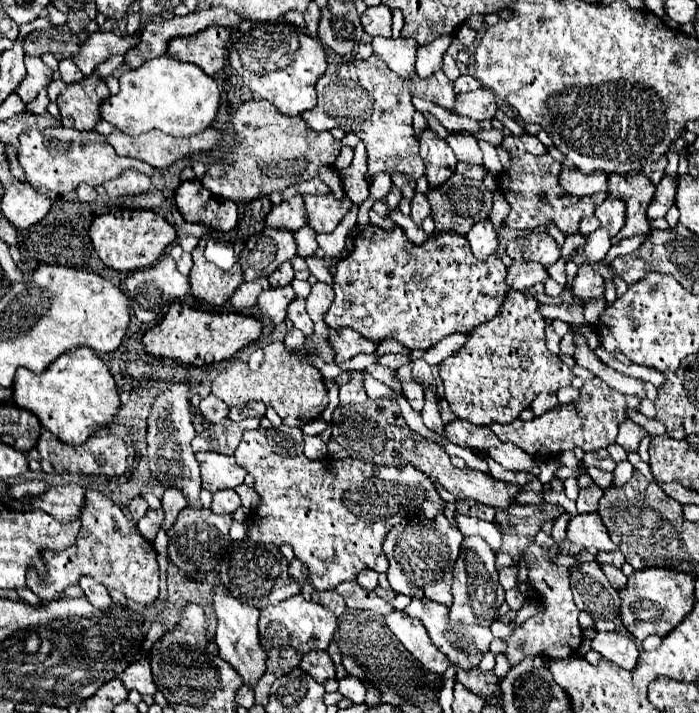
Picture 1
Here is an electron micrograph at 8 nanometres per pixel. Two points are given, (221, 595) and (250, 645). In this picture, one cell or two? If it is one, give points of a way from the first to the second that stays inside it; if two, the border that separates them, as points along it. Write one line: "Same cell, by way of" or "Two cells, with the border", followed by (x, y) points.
Same cell, by way of (243, 619)

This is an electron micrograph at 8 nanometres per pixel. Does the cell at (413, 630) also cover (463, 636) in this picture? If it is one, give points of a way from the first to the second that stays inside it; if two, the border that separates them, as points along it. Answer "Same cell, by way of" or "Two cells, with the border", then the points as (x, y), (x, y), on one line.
Two cells, with the border (404, 611), (407, 615), (417, 618), (423, 623), (431, 641), (439, 648), (441, 653), (447, 656), (450, 665)

